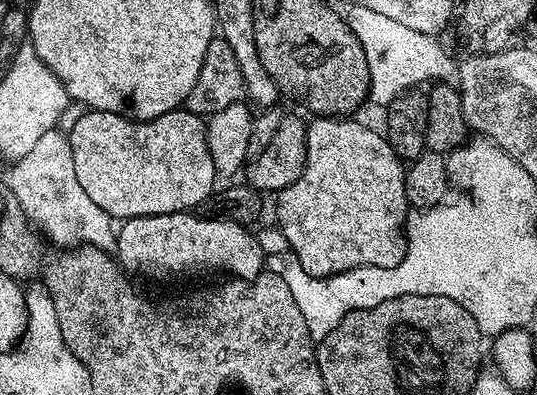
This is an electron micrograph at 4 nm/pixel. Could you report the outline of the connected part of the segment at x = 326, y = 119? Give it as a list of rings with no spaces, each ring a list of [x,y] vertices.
[[[320,116],[312,119],[312,121],[307,124],[307,165],[305,170],[301,174],[301,178],[297,178],[297,182],[293,182],[293,186],[289,186],[285,191],[278,193],[277,196],[277,200],[279,200],[279,223],[277,223],[277,228],[280,232],[283,232],[288,240],[290,251],[294,252],[301,262],[301,266],[310,276],[336,276],[338,272],[351,272],[355,268],[366,268],[368,266],[390,268],[396,265],[407,250],[407,233],[405,229],[407,227],[409,203],[406,194],[404,161],[382,131],[374,132],[373,129],[358,124],[355,118]]]

